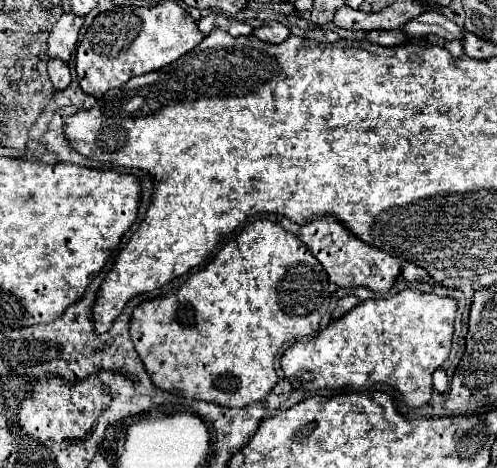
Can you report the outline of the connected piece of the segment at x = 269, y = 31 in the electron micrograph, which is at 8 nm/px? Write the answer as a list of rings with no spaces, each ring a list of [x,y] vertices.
[[[271,21],[271,23],[265,23],[257,29],[253,29],[253,35],[259,37],[261,41],[269,41],[269,43],[281,43],[285,41],[285,37],[289,37],[289,27],[285,27],[283,23],[277,23],[277,21]]]

